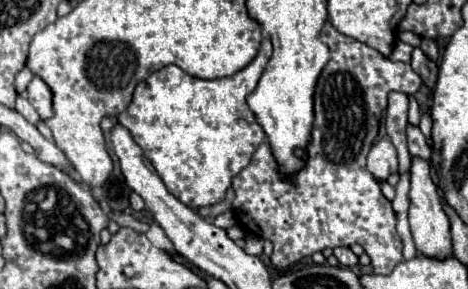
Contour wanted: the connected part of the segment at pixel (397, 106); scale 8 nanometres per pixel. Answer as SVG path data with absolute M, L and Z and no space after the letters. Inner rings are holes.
M393 91L389 93L389 105L387 105L387 117L385 117L385 127L391 143L399 151L399 175L407 173L411 167L411 155L407 151L407 137L405 137L405 127L407 127L407 95Z

